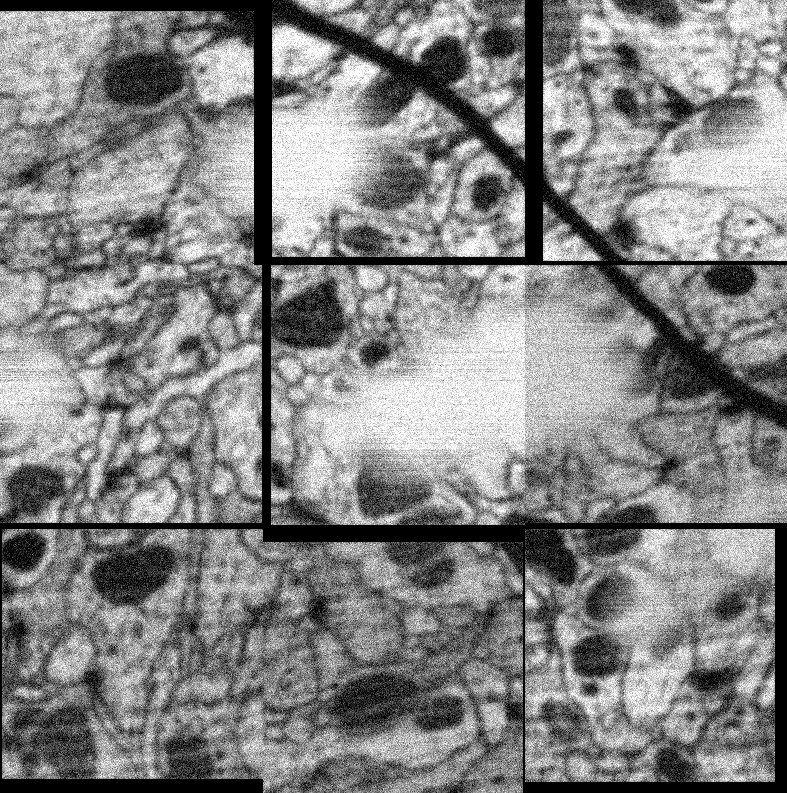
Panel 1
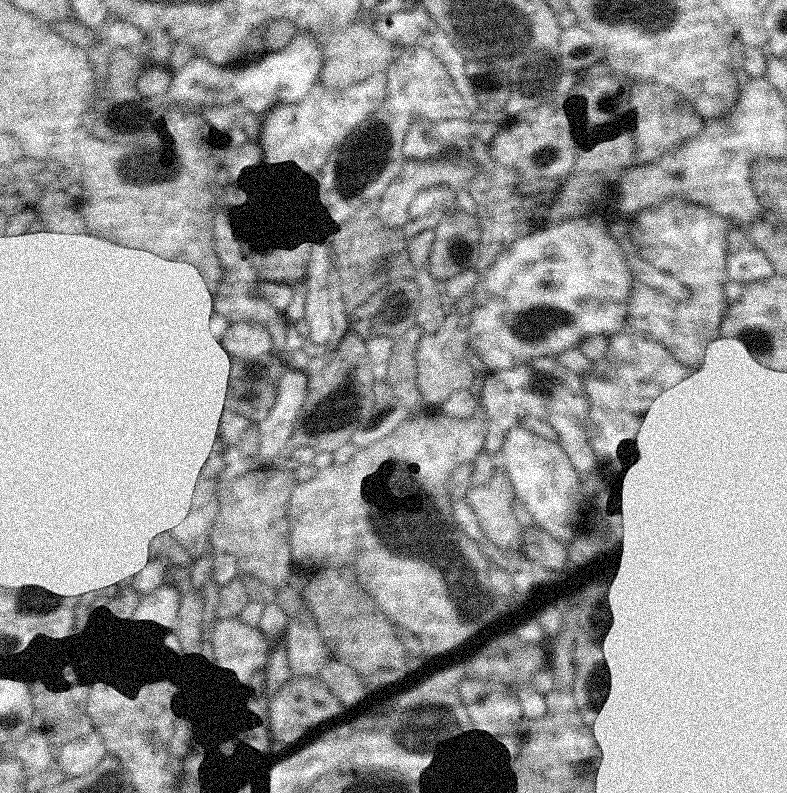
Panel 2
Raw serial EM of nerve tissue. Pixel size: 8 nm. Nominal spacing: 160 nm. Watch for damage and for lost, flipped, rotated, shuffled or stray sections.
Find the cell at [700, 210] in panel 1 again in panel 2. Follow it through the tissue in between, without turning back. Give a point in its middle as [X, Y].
[689, 242]

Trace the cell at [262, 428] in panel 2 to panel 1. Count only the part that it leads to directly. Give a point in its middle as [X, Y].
[245, 313]

